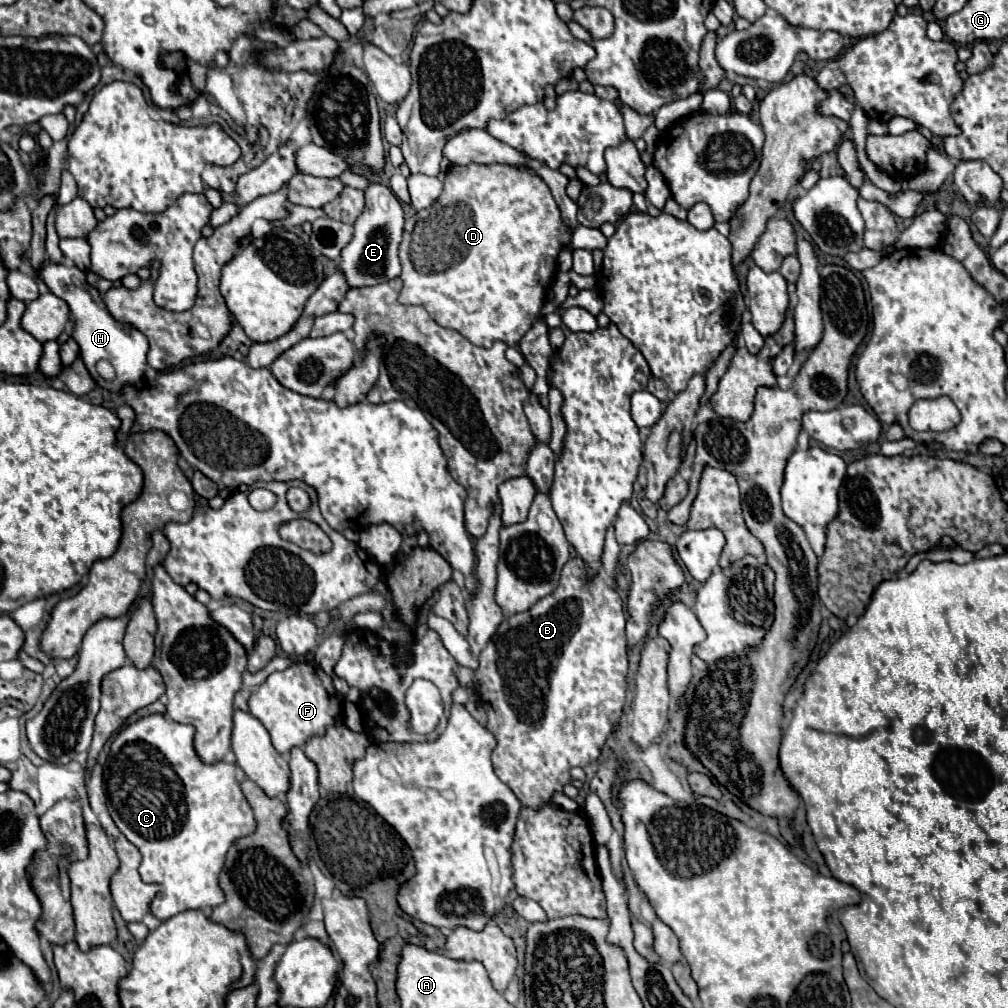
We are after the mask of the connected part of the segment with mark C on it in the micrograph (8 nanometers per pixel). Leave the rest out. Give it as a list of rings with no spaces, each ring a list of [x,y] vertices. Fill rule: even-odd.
[[[148,715],[124,727],[114,743],[104,767],[104,783],[110,805],[110,815],[122,835],[142,853],[140,877],[144,883],[156,883],[162,889],[156,893],[150,909],[166,921],[186,909],[216,907],[224,901],[218,887],[218,875],[224,867],[226,853],[240,837],[252,835],[256,829],[254,813],[236,781],[234,763],[204,763],[194,751],[194,727],[168,721],[164,715]]]

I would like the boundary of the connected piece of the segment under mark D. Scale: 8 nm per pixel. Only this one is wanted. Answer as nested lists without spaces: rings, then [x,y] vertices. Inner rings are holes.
[[[454,165],[448,169],[446,179],[444,179],[444,191],[442,195],[432,203],[430,209],[426,209],[426,217],[416,219],[414,215],[414,227],[410,229],[410,233],[406,233],[406,225],[404,225],[404,239],[400,243],[400,261],[402,261],[402,275],[400,279],[404,281],[404,287],[400,291],[398,301],[402,305],[420,305],[424,307],[430,317],[448,329],[454,329],[458,333],[462,333],[470,343],[478,345],[478,347],[490,347],[494,341],[502,341],[510,347],[518,345],[518,341],[524,337],[524,333],[540,319],[540,309],[546,303],[546,289],[550,279],[546,281],[542,277],[542,265],[544,261],[550,257],[548,249],[554,247],[554,241],[548,239],[548,227],[546,225],[564,225],[560,209],[548,189],[548,185],[544,185],[544,181],[540,181],[540,177],[528,173],[528,171],[520,171],[520,169],[512,169],[510,165]]]

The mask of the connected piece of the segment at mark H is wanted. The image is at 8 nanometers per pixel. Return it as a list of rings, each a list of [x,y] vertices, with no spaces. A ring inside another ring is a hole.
[[[48,263],[48,265],[44,265],[40,269],[40,279],[48,285],[48,289],[56,297],[60,297],[60,299],[64,299],[68,303],[68,307],[72,311],[72,319],[74,319],[72,337],[80,345],[80,357],[82,357],[86,369],[90,371],[90,375],[94,377],[94,381],[100,383],[102,387],[106,387],[108,391],[114,391],[114,393],[118,393],[126,385],[138,383],[142,379],[144,371],[146,371],[148,339],[138,329],[132,329],[130,325],[120,325],[118,321],[112,319],[112,315],[108,313],[108,309],[104,309],[100,293],[86,283],[84,271],[78,269],[78,267],[66,267],[66,265]],[[100,359],[106,359],[106,361],[110,361],[114,365],[116,379],[112,383],[98,381],[96,363]]]

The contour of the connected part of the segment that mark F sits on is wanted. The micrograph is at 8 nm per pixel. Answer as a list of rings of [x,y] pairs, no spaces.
[[[306,661],[292,663],[292,667],[288,667],[284,671],[270,673],[268,679],[250,695],[248,705],[250,705],[250,715],[256,717],[266,727],[266,731],[272,737],[272,745],[280,755],[286,755],[292,747],[304,747],[310,737],[324,735],[326,727],[334,725],[340,715],[340,699],[332,687],[332,679]]]

